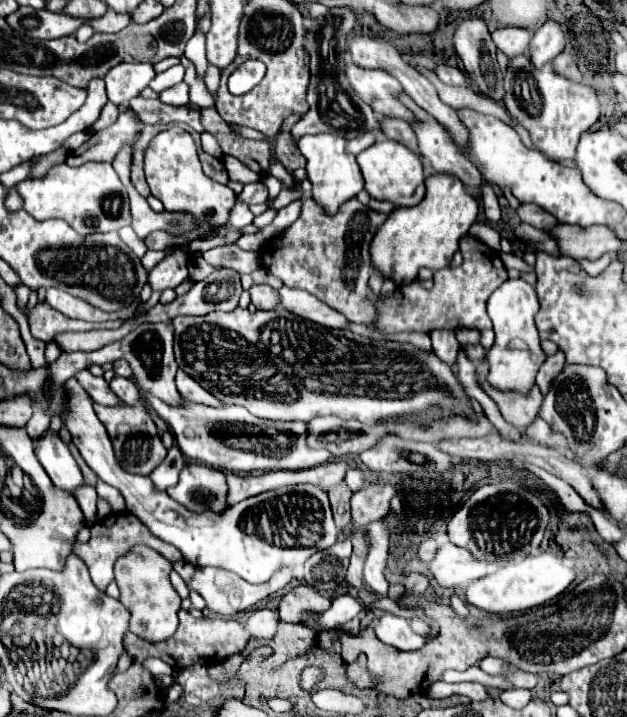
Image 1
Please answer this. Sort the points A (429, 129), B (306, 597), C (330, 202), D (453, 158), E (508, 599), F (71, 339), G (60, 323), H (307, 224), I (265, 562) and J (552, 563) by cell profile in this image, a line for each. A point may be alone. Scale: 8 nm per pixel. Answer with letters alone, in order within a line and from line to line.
A D
B
C
E J
F
G
H
I

